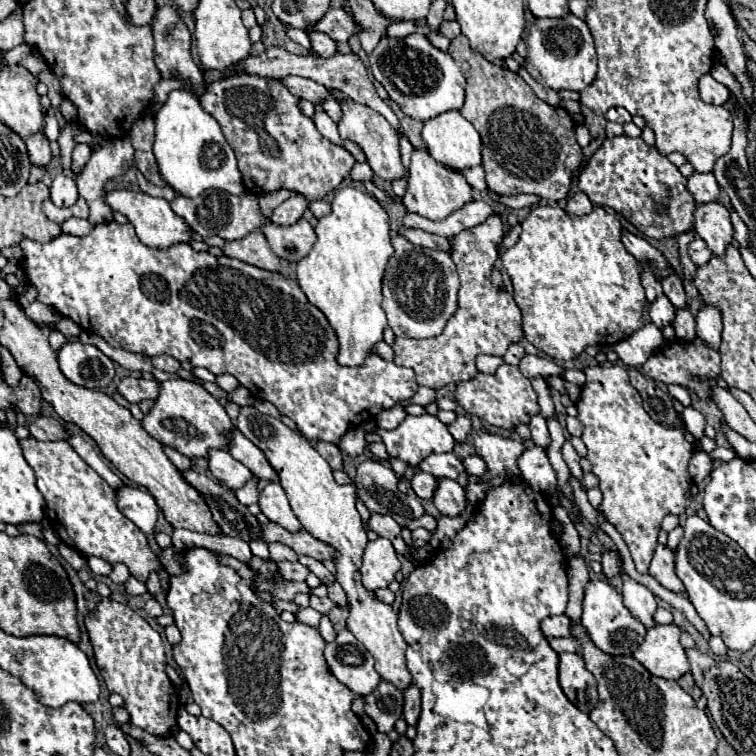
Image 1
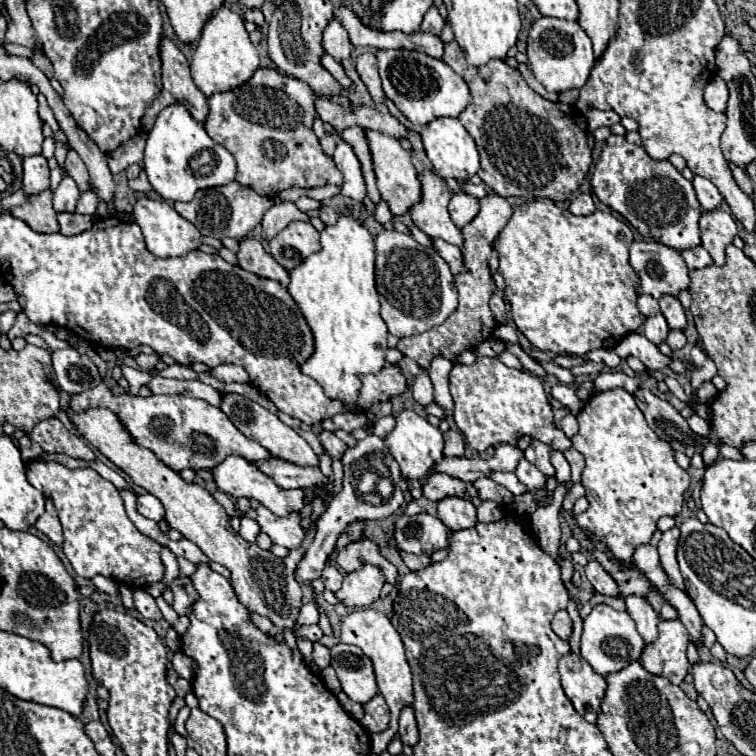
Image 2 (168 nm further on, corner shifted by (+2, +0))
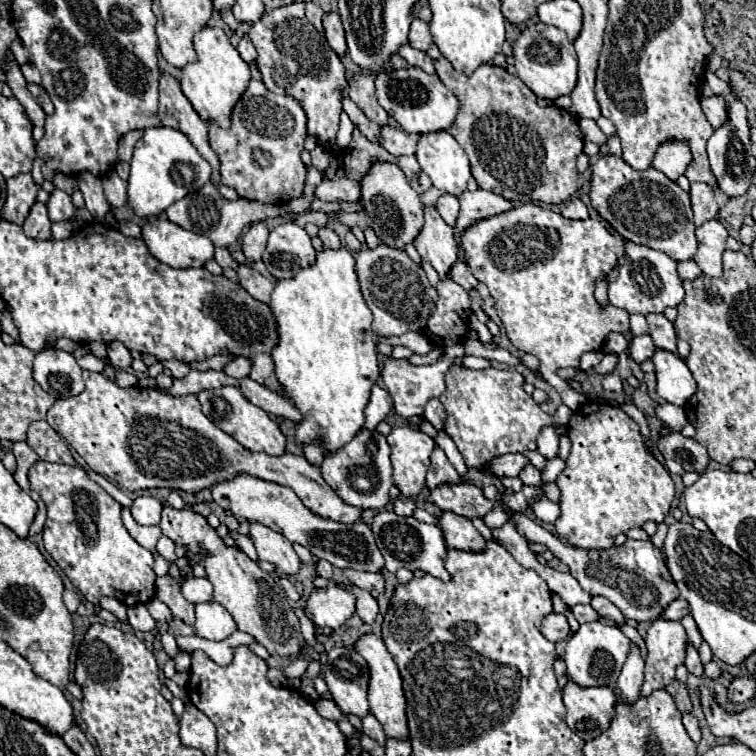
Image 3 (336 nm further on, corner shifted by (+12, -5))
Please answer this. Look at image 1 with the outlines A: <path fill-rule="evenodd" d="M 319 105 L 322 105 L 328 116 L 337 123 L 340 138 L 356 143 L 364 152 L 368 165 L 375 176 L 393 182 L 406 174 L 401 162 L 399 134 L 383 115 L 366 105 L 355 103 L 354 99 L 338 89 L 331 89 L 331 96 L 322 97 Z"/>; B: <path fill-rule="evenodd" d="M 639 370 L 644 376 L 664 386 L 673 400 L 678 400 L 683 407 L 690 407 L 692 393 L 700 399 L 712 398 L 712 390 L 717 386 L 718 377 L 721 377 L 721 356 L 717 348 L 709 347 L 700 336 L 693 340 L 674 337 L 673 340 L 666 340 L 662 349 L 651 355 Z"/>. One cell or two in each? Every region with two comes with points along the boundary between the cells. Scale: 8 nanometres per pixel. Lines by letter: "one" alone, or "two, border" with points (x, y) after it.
A: two, border (331, 96), (338, 101), (341, 110), (337, 123)
B: two, border (665, 387), (670, 383), (679, 384), (691, 393)

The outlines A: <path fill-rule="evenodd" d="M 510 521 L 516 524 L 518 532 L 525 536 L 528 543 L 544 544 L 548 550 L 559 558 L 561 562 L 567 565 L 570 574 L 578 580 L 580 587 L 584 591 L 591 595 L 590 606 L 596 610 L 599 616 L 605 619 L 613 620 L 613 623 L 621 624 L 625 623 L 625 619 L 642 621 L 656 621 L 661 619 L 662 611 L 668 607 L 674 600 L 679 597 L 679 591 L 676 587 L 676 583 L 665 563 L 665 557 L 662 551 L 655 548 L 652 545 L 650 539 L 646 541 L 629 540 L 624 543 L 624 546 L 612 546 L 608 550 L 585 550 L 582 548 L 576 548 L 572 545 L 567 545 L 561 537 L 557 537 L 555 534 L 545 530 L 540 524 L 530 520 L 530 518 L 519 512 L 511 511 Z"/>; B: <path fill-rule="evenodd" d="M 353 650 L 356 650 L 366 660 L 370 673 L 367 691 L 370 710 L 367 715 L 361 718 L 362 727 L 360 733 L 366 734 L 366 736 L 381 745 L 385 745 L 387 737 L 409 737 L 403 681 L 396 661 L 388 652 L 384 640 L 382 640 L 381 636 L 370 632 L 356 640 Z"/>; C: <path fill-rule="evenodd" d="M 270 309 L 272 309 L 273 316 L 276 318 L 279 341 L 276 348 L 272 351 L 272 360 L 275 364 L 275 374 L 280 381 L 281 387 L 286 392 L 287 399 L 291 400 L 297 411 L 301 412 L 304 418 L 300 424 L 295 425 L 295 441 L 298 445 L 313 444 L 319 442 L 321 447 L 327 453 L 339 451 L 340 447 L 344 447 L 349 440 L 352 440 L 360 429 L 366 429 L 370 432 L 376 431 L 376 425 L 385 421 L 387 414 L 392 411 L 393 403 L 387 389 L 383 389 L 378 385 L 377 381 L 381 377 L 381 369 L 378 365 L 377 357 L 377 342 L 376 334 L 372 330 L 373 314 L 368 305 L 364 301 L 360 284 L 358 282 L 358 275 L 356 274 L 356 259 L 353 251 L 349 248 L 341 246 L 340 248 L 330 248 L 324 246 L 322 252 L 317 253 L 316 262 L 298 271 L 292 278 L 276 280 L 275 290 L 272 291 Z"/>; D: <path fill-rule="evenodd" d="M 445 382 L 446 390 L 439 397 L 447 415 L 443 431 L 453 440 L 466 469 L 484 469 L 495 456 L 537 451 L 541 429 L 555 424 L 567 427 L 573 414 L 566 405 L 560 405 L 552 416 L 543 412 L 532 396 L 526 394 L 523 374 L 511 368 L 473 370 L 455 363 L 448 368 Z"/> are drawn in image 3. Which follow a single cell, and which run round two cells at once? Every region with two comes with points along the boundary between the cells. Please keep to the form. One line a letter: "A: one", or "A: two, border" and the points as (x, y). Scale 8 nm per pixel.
A: two, border (591, 596), (603, 595), (625, 618)
B: two, border (369, 713), (373, 715), (387, 736)
C: two, border (377, 383), (370, 390), (369, 399), (363, 410), (363, 428)
D: one

